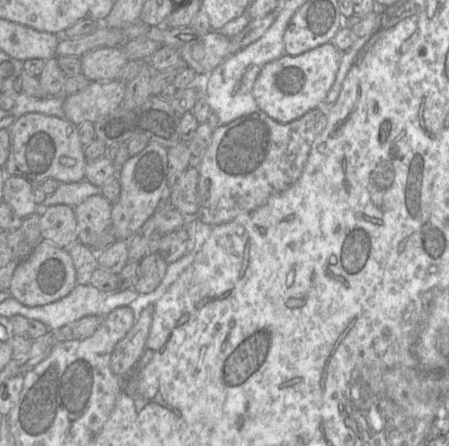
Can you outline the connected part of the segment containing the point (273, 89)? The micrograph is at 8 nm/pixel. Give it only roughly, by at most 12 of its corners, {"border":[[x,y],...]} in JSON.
{"border":[[327,42],[265,64],[259,110],[288,123],[320,107],[342,53]]}

